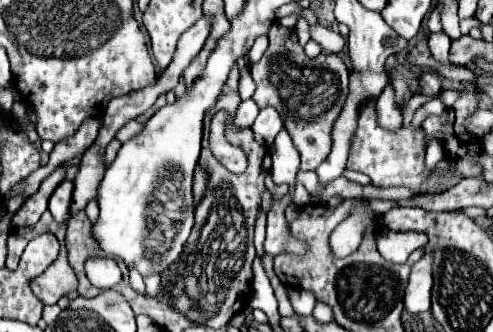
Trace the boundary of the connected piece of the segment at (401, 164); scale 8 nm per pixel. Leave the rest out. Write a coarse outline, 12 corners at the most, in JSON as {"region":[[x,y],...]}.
{"region":[[359,109],[347,169],[375,187],[443,193],[463,181],[457,161],[425,165],[425,131],[377,123]]}

